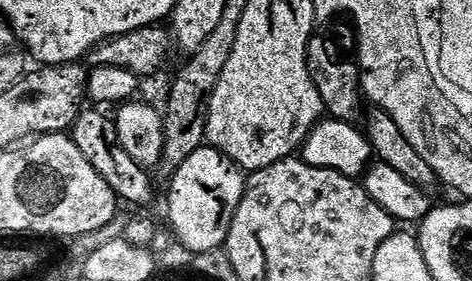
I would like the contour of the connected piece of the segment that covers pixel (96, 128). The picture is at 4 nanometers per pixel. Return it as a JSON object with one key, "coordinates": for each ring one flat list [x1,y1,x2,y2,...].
{"coordinates":[[84,108,73,124,70,137,74,144,78,144,78,152,90,160,90,168,110,184,110,188,116,193,117,199,121,203,129,202,132,206,144,206,152,198,152,174,142,169,122,148,118,136,116,135,116,123,111,117,108,118,103,109]]}

